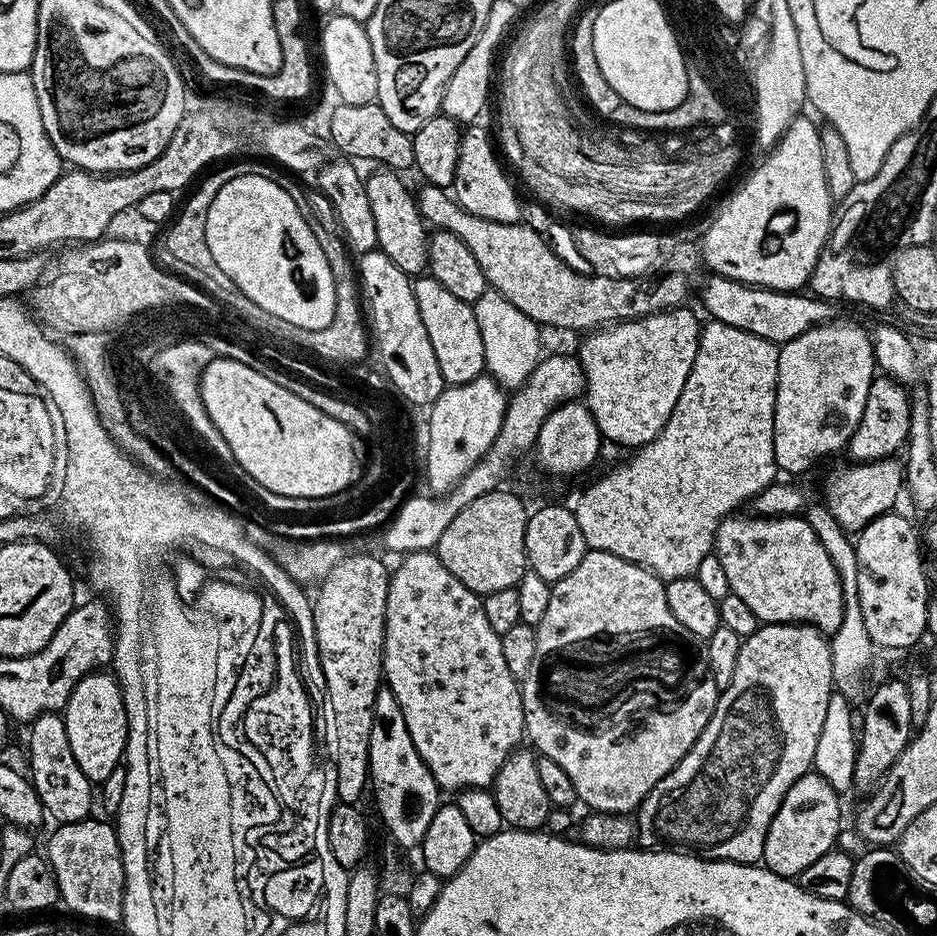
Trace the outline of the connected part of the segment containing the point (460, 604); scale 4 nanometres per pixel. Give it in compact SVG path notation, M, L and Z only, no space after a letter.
M435 551L410 552L401 560L404 561L397 568L393 567L388 577L383 675L386 687L394 694L394 698L398 698L398 706L402 706L402 718L406 718L406 730L410 730L410 738L414 738L414 746L417 748L418 754L422 754L422 762L426 762L430 774L434 774L441 790L448 790L448 788L456 788L455 790L488 788L495 780L502 762L506 762L508 755L521 747L520 739L523 741L526 736L524 703L520 693L521 685L514 678L514 674L510 674L510 669L506 667L506 657L502 654L500 636L494 634L494 630L490 627L490 621L486 618L483 599L476 593L466 590L466 586L462 586L462 582L458 582L458 578L454 578L454 574L450 574L450 570L446 570L446 566L442 566Z

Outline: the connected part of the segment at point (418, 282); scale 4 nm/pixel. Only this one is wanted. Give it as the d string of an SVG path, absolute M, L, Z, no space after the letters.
M430 274L413 279L412 289L414 302L418 302L418 314L422 314L422 326L426 326L430 346L434 346L438 370L442 370L445 385L465 384L485 375L482 330L478 330L475 307L462 302L462 298L454 298L454 294L450 294L450 290Z

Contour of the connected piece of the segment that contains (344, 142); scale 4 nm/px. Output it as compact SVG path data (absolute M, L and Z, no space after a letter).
M379 102L354 106L341 103L330 121L329 141L337 148L339 155L353 161L373 160L371 163L385 168L394 168L397 172L407 173L407 168L414 165L413 133L398 130L390 118L386 118L386 110L382 110Z

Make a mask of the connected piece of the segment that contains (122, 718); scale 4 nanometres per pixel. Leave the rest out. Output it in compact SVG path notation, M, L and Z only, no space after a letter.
M97 670L88 676L83 676L74 686L74 690L62 709L66 738L70 740L70 750L74 752L74 762L78 762L78 766L82 768L82 774L86 774L86 778L93 782L110 779L115 774L116 767L118 769L121 767L122 761L125 759L127 738L130 735L128 712L124 709L124 696L120 693L115 678L107 676L106 673L107 671Z

